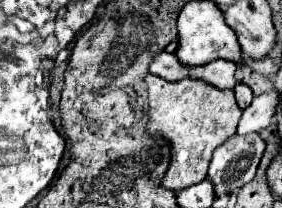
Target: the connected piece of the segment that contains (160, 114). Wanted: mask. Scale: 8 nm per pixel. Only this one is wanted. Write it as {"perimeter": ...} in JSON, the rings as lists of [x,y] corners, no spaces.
{"perimeter":[[[147,74],[145,82],[149,90],[147,130],[151,134],[167,136],[173,146],[171,166],[161,184],[173,192],[189,188],[191,184],[199,184],[203,178],[207,178],[213,150],[237,132],[241,108],[235,102],[233,90],[217,90],[207,82],[191,78],[167,82],[155,74]]]}

